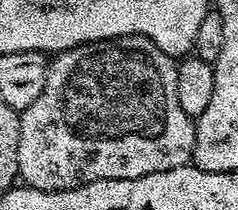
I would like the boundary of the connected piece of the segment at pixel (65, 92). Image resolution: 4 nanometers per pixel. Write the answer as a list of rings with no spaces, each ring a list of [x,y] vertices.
[[[127,35],[117,39],[103,39],[97,43],[83,43],[74,49],[59,52],[47,64],[45,88],[32,105],[20,112],[20,132],[18,133],[18,169],[19,178],[27,186],[39,191],[72,191],[94,181],[107,179],[133,179],[146,177],[150,173],[162,173],[170,169],[186,167],[192,163],[192,146],[196,140],[196,124],[193,116],[182,113],[178,105],[178,77],[176,76],[177,60],[167,55],[154,41],[144,35]]]

